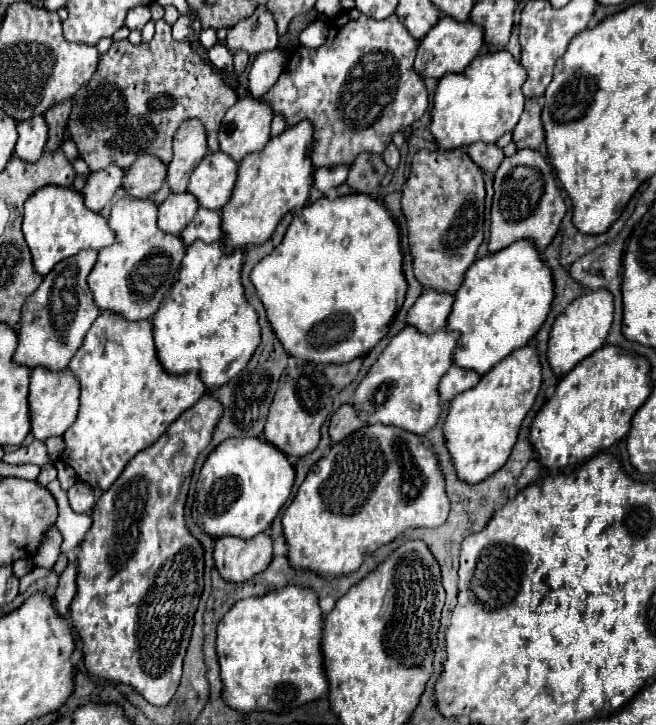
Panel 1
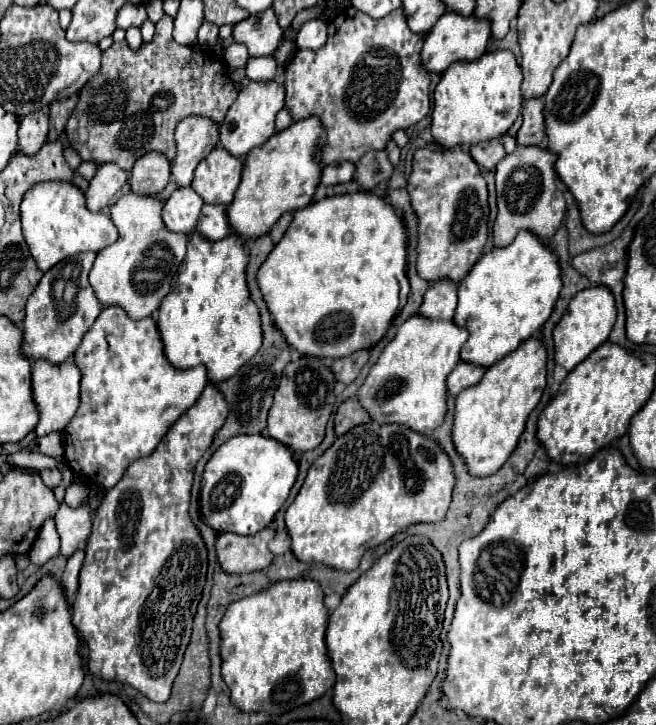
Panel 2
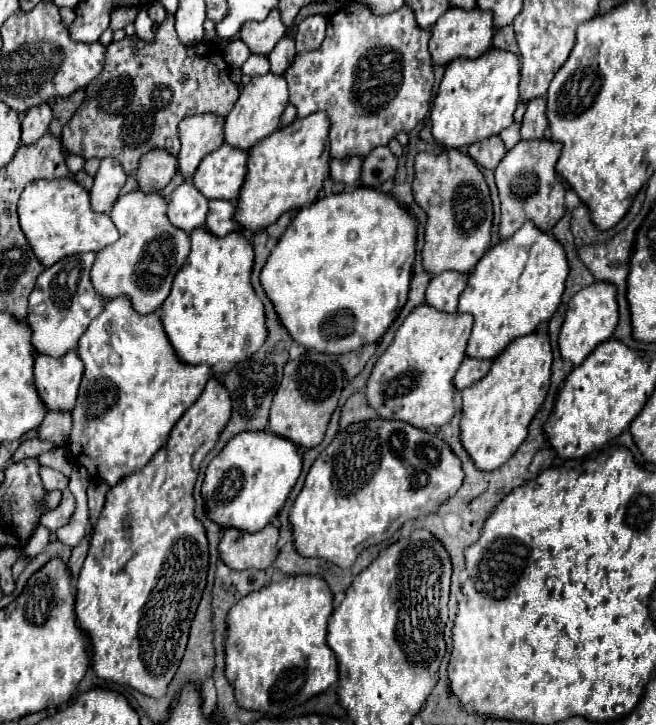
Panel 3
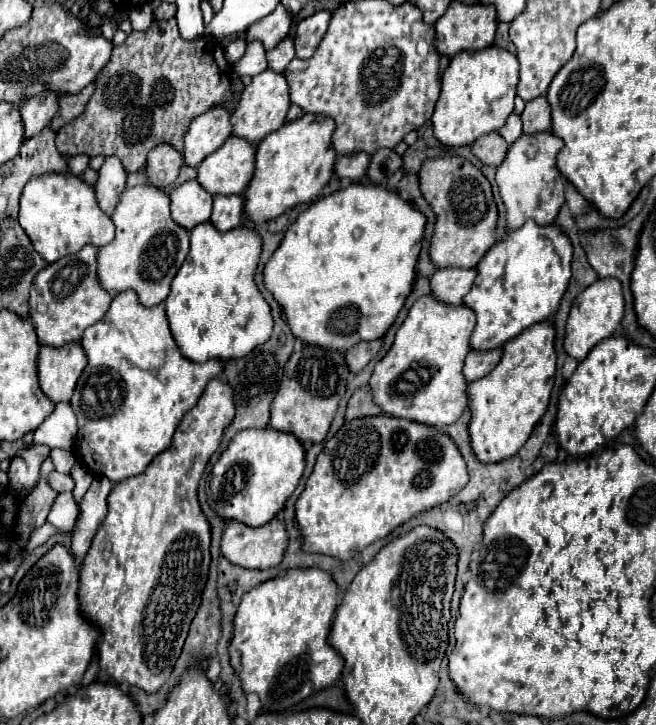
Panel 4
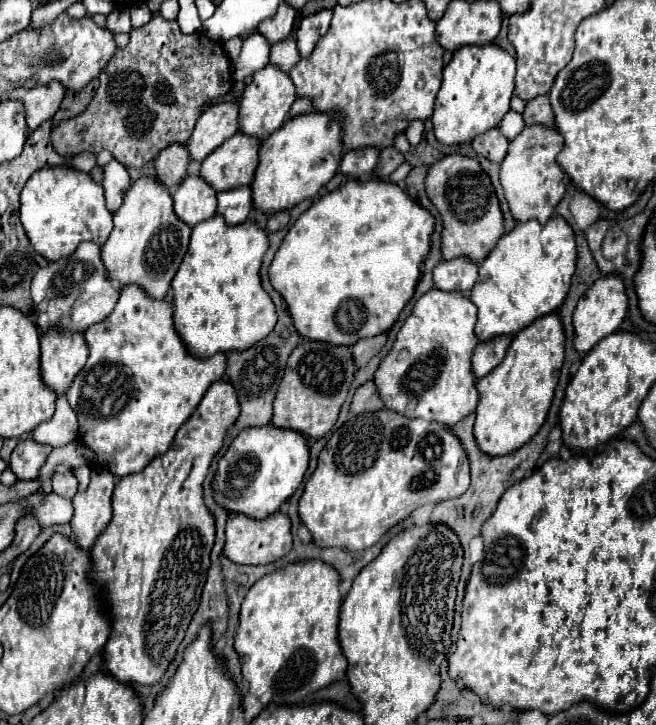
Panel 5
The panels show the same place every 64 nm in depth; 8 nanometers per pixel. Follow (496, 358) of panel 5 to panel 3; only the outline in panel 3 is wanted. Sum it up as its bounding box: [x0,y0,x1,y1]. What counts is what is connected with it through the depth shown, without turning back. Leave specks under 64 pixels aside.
[456,358,494,390]

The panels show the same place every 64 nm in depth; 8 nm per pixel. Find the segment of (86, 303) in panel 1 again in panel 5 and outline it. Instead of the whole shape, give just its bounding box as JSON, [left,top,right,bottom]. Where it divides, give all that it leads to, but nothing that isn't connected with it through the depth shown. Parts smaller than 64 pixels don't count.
[32,242,118,332]

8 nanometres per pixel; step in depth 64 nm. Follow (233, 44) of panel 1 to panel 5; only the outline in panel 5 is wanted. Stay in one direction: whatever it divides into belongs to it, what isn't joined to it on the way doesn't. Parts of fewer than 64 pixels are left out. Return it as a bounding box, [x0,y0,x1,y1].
[258,2,296,44]

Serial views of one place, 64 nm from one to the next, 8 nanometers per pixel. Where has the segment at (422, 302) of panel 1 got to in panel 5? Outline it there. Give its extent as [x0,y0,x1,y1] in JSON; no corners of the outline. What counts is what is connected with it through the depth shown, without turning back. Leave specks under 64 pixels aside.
[434,258,478,294]

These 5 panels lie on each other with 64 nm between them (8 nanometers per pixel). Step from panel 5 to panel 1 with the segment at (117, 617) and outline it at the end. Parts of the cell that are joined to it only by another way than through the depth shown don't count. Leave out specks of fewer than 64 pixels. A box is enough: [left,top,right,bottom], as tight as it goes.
[70,394,222,706]

